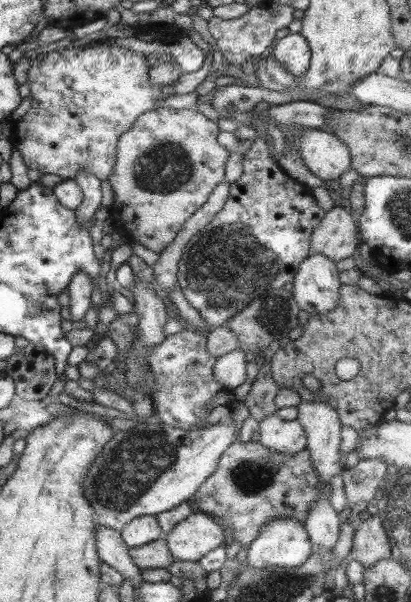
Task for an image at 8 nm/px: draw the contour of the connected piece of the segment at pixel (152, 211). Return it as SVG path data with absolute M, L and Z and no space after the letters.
M159 108L145 111L136 118L132 127L120 135L115 166L108 176L114 191L114 202L109 217L117 232L161 254L189 217L206 203L212 190L225 179L225 163L230 152L218 143L218 124L198 112L197 108Z

